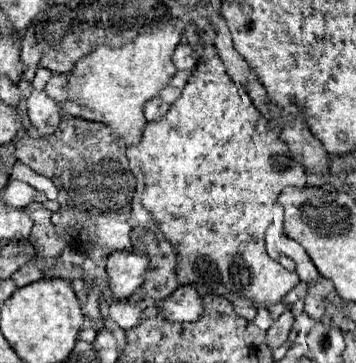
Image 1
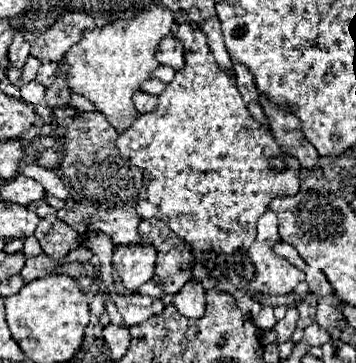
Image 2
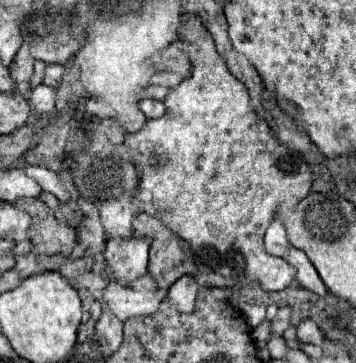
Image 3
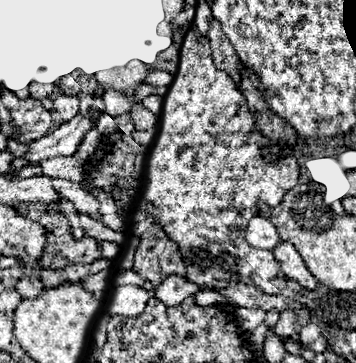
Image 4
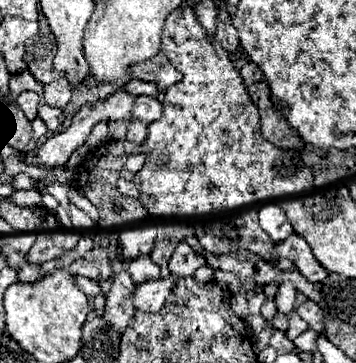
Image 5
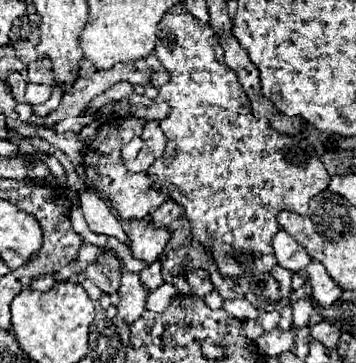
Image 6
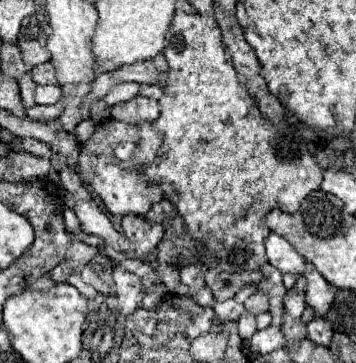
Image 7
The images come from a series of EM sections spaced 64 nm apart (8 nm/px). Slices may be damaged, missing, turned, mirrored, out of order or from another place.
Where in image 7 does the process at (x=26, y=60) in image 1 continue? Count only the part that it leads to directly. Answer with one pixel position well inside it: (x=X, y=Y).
(x=28, y=86)

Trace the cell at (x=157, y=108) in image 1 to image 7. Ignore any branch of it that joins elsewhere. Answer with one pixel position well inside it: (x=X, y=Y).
(x=137, y=112)

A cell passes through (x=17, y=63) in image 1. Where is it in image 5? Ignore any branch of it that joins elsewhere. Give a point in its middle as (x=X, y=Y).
(x=9, y=40)

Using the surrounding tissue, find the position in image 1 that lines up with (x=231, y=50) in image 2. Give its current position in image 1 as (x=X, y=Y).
(x=237, y=46)

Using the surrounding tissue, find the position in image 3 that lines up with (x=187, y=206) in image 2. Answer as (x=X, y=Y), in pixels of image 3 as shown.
(x=179, y=203)

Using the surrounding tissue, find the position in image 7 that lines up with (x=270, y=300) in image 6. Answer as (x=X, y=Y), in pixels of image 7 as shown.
(x=262, y=299)

